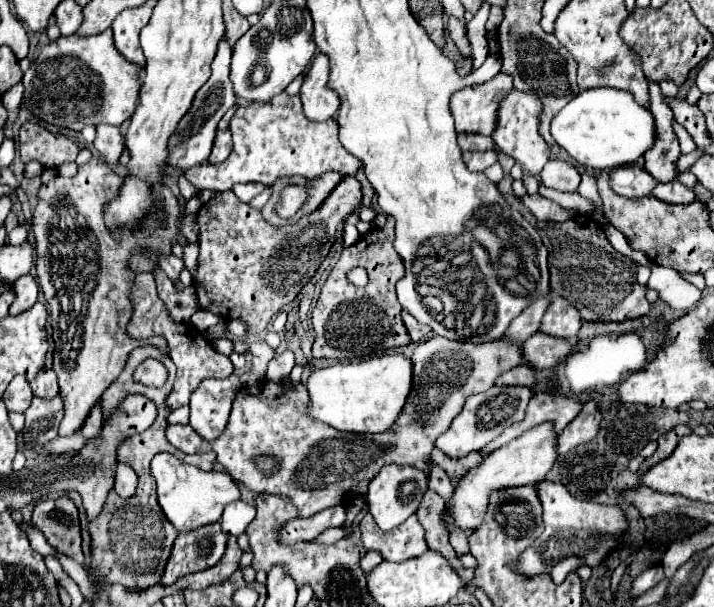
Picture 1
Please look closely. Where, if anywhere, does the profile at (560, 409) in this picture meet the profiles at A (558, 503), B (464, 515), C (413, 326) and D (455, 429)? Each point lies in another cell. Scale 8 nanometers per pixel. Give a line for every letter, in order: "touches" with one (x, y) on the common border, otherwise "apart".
A: apart
B: touches (523, 433)
C: apart
D: touches (509, 425)

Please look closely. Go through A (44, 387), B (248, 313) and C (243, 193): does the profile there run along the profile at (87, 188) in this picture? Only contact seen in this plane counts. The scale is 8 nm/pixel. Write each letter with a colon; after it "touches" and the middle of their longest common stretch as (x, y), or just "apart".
A: touches (57, 378)
B: touches (198, 227)
C: apart

